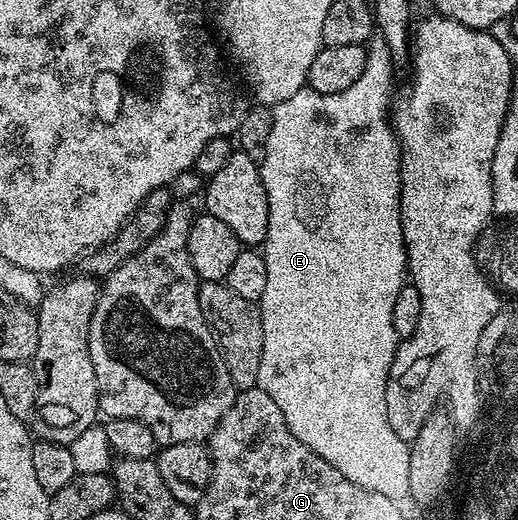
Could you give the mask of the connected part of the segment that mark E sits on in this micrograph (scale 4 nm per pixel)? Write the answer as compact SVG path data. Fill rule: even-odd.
M379 34L373 35L368 41L366 51L368 53L366 66L358 82L354 82L354 86L346 86L346 90L338 94L318 94L313 88L305 86L298 90L298 94L294 94L294 98L286 98L286 102L278 102L272 108L270 138L266 142L264 159L259 161L262 186L266 186L266 198L270 206L270 226L268 237L262 245L262 255L266 262L266 291L258 301L262 318L262 366L258 366L258 387L266 394L270 394L270 398L274 398L294 438L310 446L314 454L326 458L326 462L337 468L346 480L366 490L386 494L386 498L391 500L399 501L400 496L402 498L408 496L410 454L409 445L402 438L398 438L398 434L394 434L388 421L386 382L398 343L392 325L394 302L398 298L398 290L402 290L406 282L408 255L400 221L400 146L396 142L396 134L390 119L390 101L393 99L392 71L394 71L392 55Z

